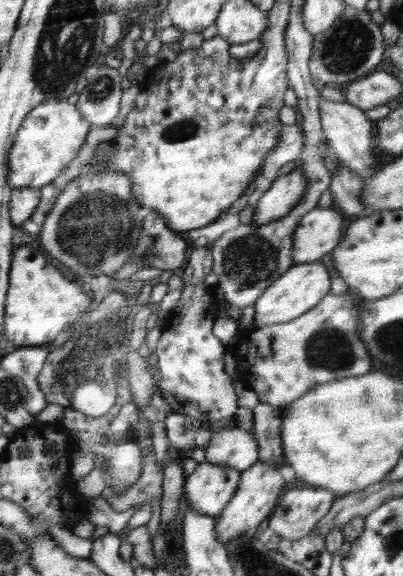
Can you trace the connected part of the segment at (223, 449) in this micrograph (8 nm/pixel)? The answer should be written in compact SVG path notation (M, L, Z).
M233 426L212 435L205 450L205 461L236 468L242 472L258 461L258 443L252 431Z

